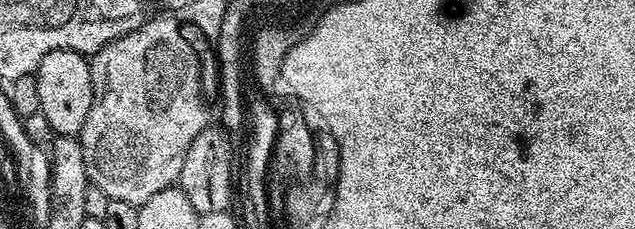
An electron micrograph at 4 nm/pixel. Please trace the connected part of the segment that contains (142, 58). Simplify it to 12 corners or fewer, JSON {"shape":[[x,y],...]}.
{"shape":[[149,17],[90,58],[88,180],[137,208],[210,124],[200,58]]}

